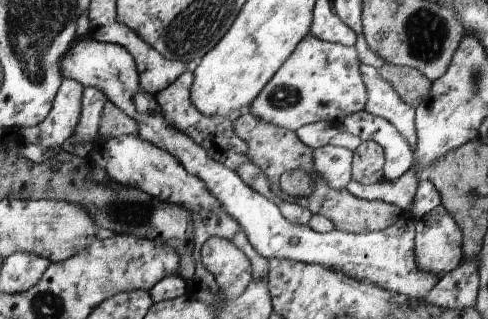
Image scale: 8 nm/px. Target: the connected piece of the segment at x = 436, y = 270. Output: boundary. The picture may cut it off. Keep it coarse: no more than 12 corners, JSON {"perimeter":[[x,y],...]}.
{"perimeter":[[443,204],[416,219],[418,268],[440,279],[464,259]]}

